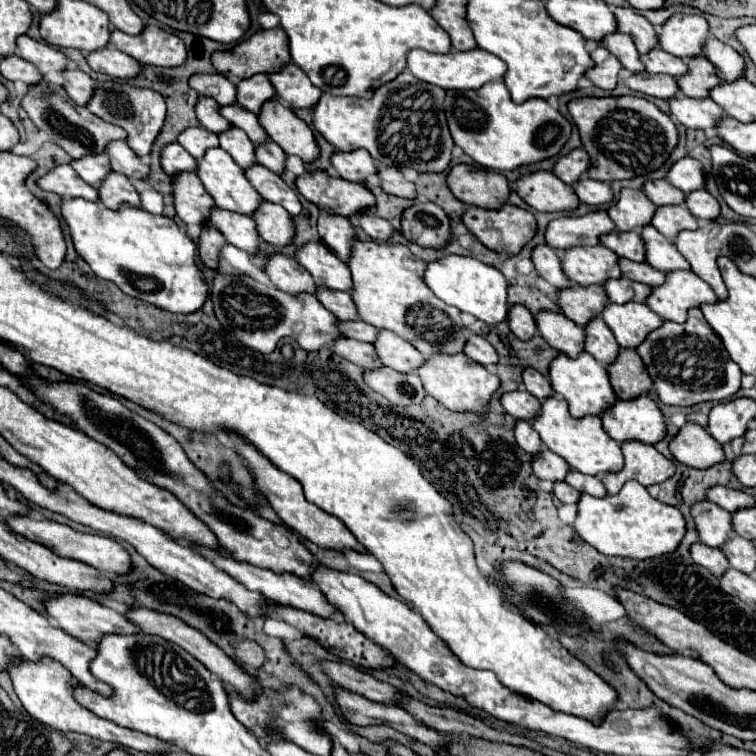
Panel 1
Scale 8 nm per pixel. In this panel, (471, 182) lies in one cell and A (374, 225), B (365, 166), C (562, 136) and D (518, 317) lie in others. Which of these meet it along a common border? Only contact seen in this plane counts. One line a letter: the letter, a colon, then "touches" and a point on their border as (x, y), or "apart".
A: apart
B: apart
C: touches (488, 169)
D: apart

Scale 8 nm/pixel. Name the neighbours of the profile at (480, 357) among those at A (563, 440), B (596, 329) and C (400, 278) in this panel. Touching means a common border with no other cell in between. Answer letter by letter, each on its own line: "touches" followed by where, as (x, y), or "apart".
A: apart
B: apart
C: touches (466, 343)

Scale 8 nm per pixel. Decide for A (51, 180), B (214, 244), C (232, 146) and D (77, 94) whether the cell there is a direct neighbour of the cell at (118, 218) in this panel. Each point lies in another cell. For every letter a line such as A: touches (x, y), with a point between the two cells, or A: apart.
A: touches (81, 198)
B: touches (197, 253)
C: apart
D: apart

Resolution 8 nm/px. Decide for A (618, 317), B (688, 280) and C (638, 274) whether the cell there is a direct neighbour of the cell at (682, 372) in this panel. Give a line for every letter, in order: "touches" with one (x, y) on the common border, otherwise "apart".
A: touches (649, 333)
B: touches (686, 317)
C: apart

